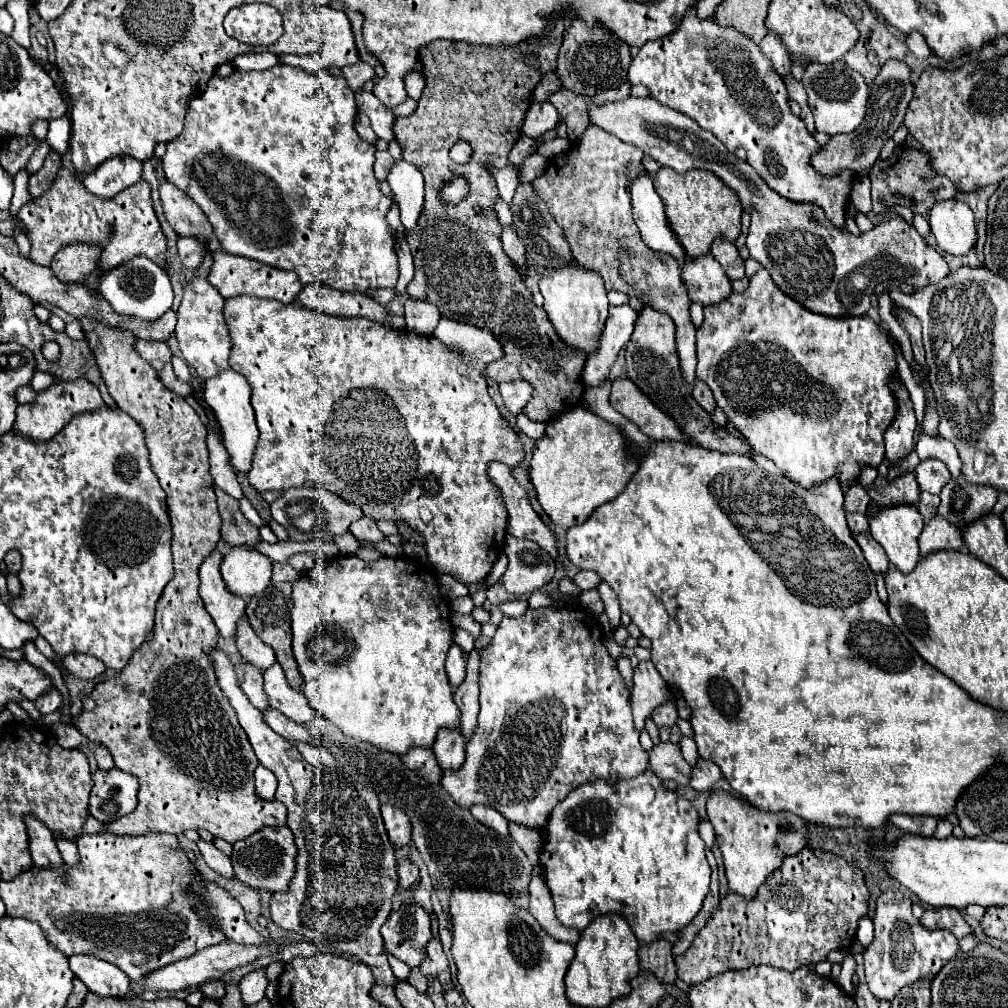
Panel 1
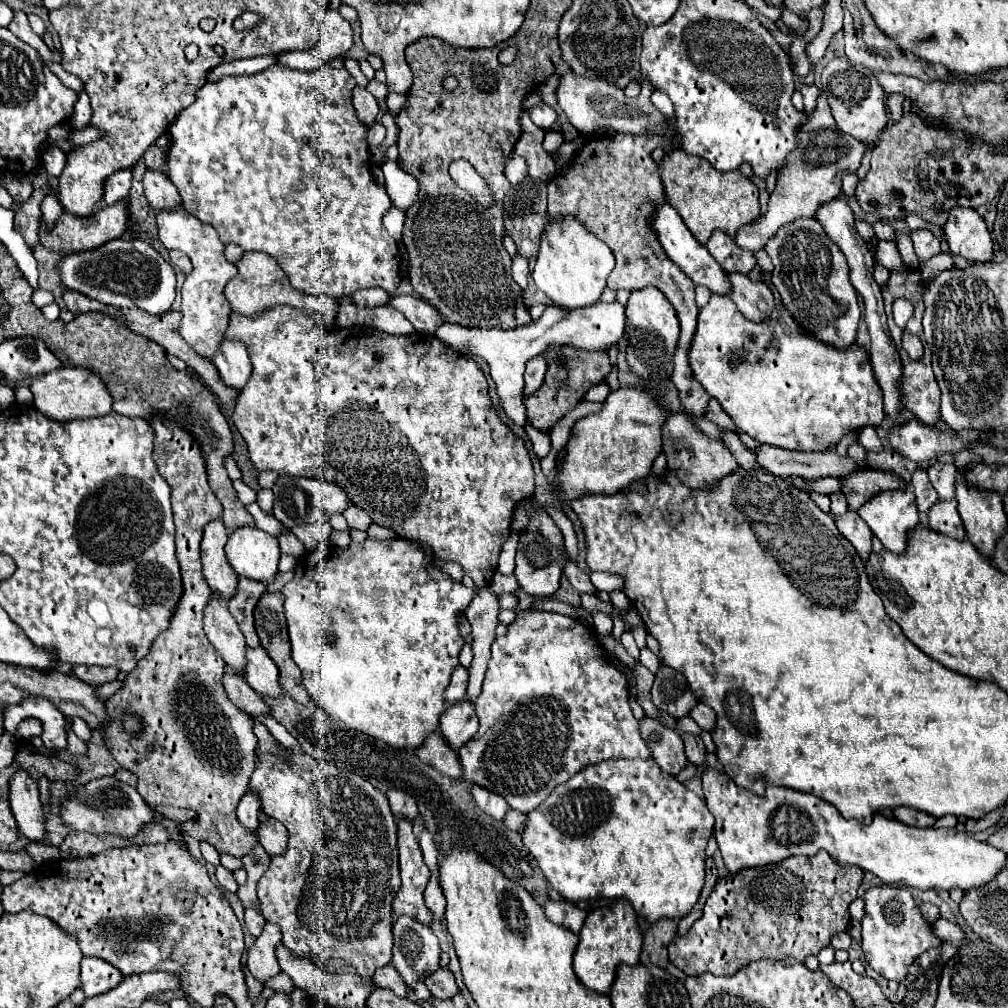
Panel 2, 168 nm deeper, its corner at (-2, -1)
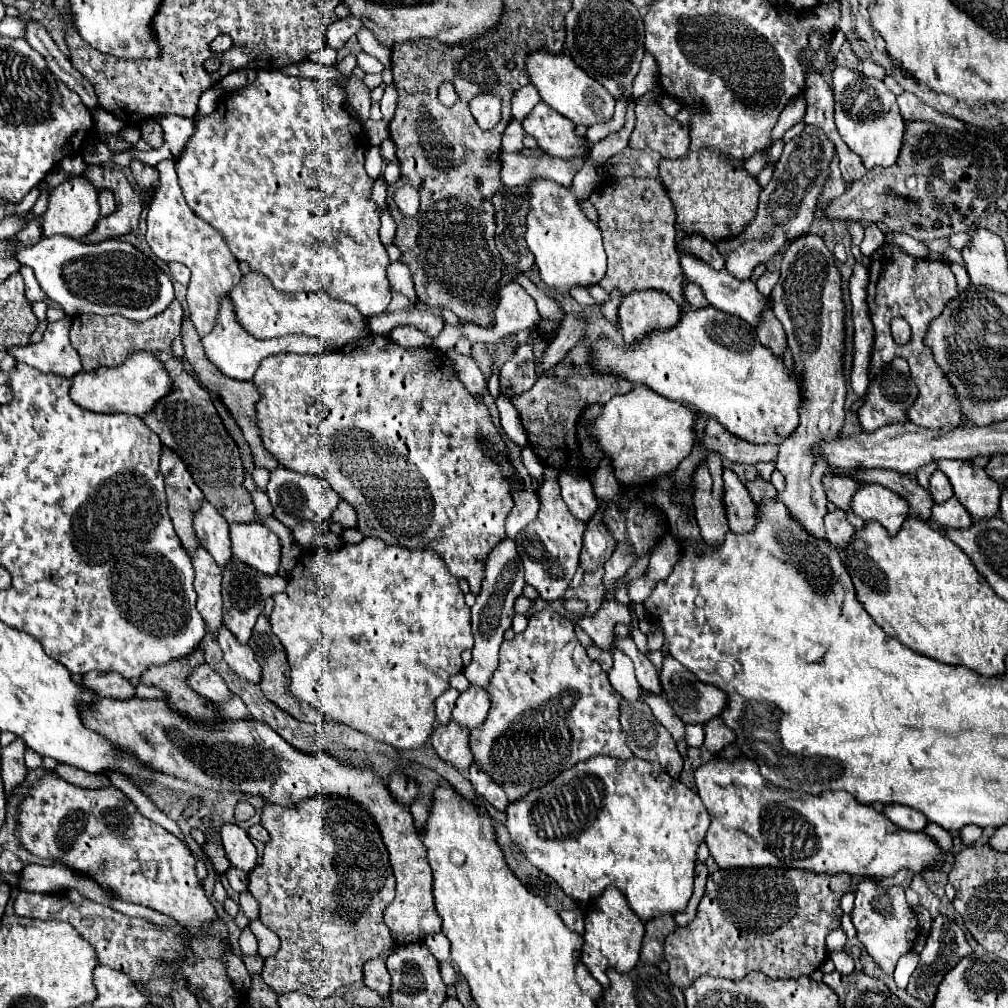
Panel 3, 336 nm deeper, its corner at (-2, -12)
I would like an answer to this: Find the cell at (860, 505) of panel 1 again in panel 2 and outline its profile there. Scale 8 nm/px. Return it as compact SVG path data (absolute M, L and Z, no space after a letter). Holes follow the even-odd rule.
M825 477L814 481L808 481L806 479L791 479L791 483L793 483L795 487L801 487L803 490L814 490L821 494L830 495L831 493L840 491L844 479L845 477Z

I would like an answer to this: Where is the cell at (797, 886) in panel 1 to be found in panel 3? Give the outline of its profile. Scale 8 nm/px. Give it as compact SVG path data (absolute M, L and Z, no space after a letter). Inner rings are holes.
M727 868L727 870L717 870L709 874L707 878L707 890L705 896L701 898L697 906L695 918L687 926L677 926L665 940L665 960L669 962L669 978L675 986L687 988L697 980L699 976L719 976L719 978L743 978L751 970L759 970L767 974L769 978L799 978L799 976L809 976L813 970L817 970L825 960L827 960L827 948L825 948L825 938L831 930L837 930L841 926L841 916L843 910L839 906L841 896L849 890L851 878L845 872L839 872L839 876L829 876L829 874L815 874L809 870L797 870L797 868Z

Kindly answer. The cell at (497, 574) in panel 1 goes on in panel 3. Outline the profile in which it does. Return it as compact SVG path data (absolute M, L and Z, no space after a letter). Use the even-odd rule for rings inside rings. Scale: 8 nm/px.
M363 538L359 544L343 544L337 550L313 548L301 554L301 558L297 560L295 568L287 578L287 588L273 598L275 604L269 616L269 624L275 636L279 638L279 642L283 642L283 648L287 654L287 662L291 668L289 690L293 692L293 696L311 704L331 720L339 724L347 724L359 732L365 732L379 742L391 744L401 750L421 748L435 728L435 700L449 688L449 676L463 670L461 652L473 646L471 610L467 608L457 582L459 580L447 570L443 558L435 550L429 550L429 548L409 550L403 546L383 544L383 540L375 540L375 538Z

